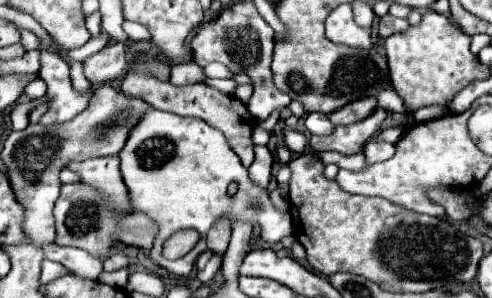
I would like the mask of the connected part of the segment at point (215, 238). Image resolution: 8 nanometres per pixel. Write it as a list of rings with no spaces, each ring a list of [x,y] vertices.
[[[223,217],[207,233],[207,247],[217,255],[225,255],[229,239],[231,239],[231,221]]]

